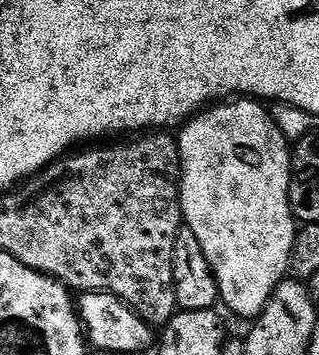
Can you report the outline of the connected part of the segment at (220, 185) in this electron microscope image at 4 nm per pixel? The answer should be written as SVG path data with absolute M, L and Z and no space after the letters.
M229 99L224 103L214 104L212 107L190 117L188 121L184 122L181 131L182 133L179 133L179 144L181 146L181 212L184 224L191 231L195 231L195 239L199 239L199 247L203 247L203 255L207 255L207 263L211 263L211 271L217 280L217 291L223 305L241 317L256 319L261 316L265 304L271 299L271 295L279 287L279 283L286 280L289 273L291 251L299 228L299 222L293 216L293 208L289 202L290 142L286 141L283 131L279 131L272 112L257 99Z

